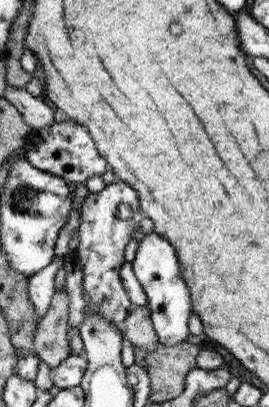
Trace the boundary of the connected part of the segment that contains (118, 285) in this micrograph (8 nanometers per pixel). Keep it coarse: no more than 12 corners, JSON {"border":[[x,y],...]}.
{"border":[[116,180],[79,213],[84,321],[122,328],[134,307],[121,280],[125,250],[146,216]]}

